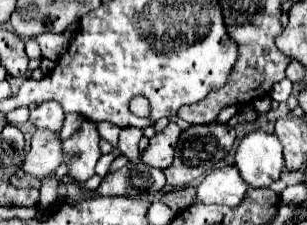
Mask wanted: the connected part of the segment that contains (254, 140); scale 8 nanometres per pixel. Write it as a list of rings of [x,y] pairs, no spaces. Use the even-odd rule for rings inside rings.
[[[250,132],[236,150],[236,168],[252,188],[268,188],[284,170],[282,144],[274,134]]]

